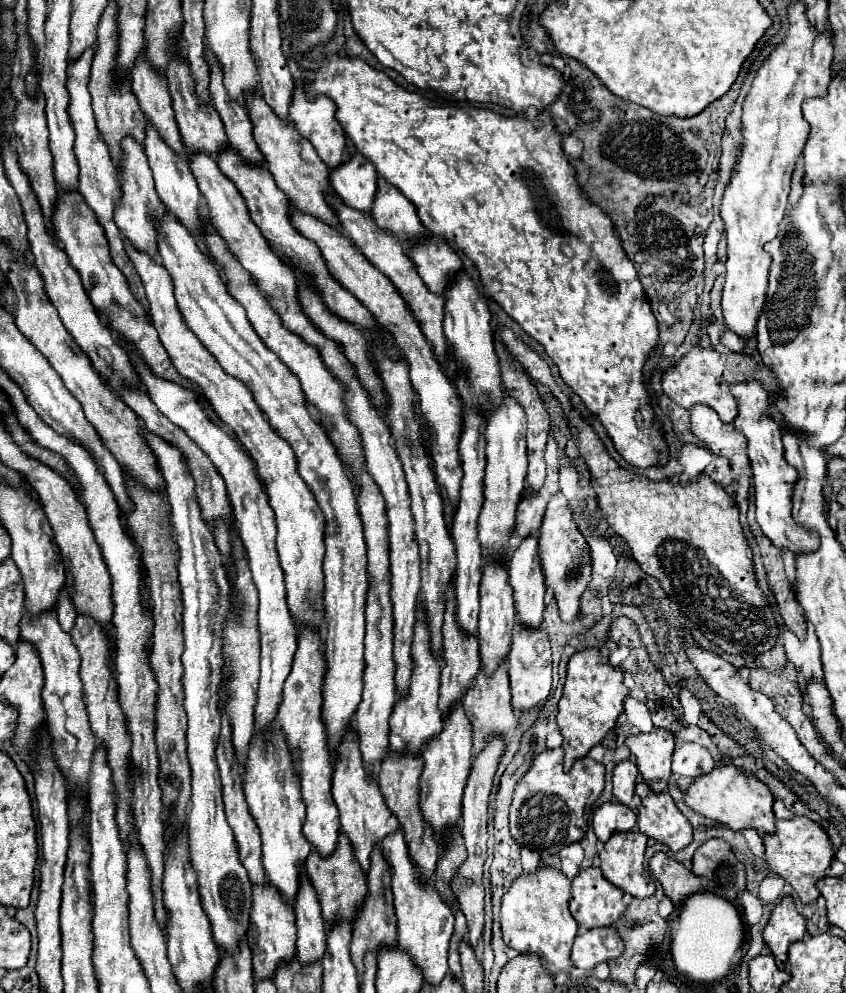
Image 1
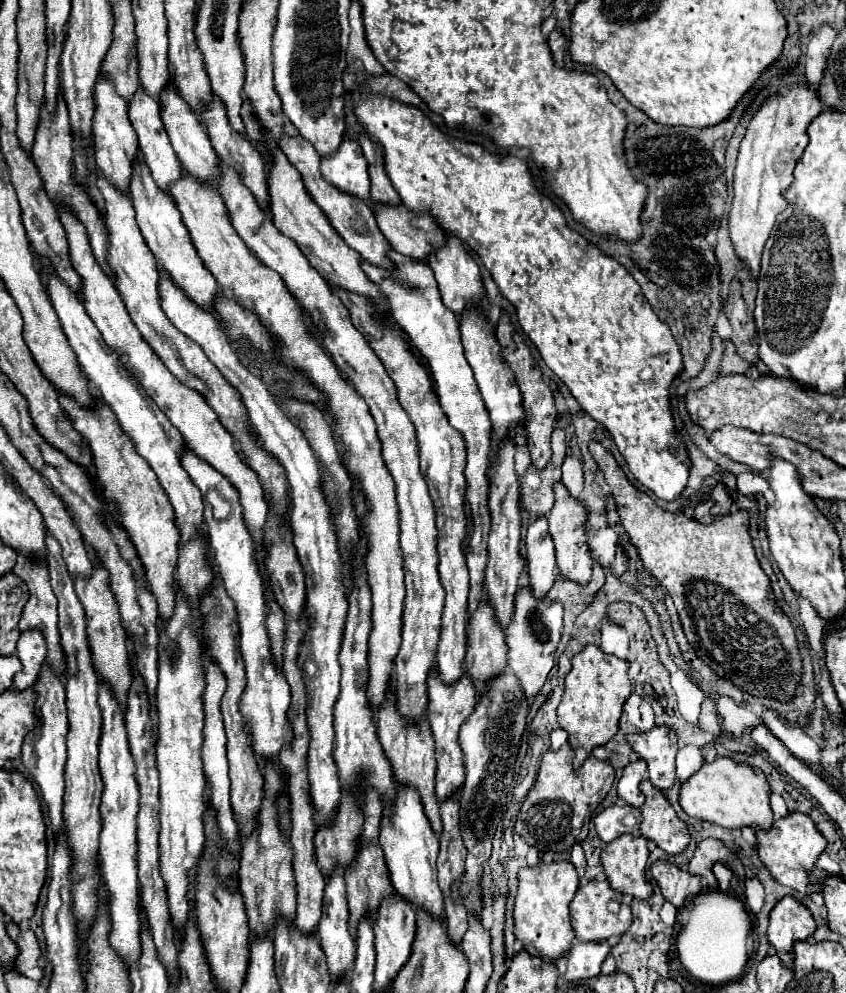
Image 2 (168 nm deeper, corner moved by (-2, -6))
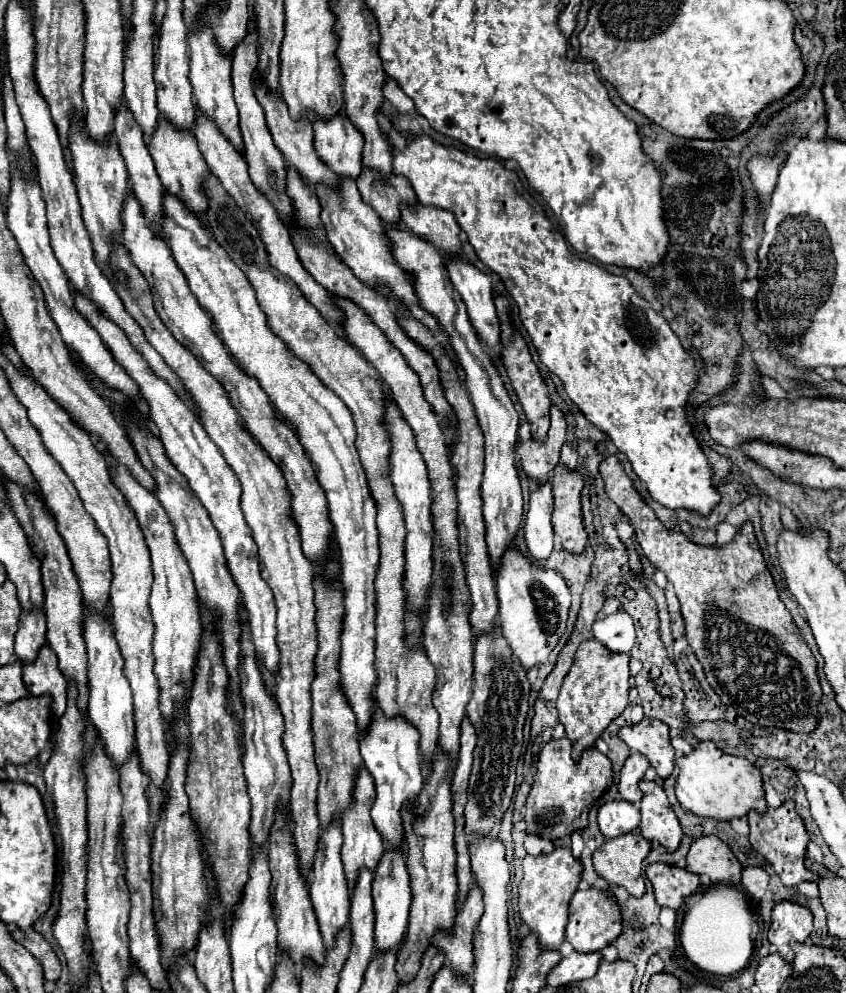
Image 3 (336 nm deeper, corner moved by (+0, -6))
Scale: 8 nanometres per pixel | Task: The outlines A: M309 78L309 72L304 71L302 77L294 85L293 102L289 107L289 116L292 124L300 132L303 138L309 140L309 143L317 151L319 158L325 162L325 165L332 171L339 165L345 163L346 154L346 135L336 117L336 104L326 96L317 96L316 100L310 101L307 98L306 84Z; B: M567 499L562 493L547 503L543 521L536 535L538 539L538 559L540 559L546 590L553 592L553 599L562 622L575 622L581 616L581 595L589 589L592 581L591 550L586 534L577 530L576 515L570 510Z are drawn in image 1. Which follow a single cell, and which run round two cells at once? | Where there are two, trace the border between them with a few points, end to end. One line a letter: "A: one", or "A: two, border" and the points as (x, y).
A: one
B: one

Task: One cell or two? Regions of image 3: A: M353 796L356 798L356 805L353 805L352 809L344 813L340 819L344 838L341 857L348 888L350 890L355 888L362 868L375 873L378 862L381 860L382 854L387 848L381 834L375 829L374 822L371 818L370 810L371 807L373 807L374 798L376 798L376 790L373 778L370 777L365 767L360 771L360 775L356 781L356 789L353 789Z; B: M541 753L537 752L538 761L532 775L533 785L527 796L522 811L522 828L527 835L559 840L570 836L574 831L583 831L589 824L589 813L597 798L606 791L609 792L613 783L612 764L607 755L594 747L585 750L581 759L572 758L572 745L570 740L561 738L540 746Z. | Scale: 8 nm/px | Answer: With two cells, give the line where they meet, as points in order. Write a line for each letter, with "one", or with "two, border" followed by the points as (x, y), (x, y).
A: one
B: one

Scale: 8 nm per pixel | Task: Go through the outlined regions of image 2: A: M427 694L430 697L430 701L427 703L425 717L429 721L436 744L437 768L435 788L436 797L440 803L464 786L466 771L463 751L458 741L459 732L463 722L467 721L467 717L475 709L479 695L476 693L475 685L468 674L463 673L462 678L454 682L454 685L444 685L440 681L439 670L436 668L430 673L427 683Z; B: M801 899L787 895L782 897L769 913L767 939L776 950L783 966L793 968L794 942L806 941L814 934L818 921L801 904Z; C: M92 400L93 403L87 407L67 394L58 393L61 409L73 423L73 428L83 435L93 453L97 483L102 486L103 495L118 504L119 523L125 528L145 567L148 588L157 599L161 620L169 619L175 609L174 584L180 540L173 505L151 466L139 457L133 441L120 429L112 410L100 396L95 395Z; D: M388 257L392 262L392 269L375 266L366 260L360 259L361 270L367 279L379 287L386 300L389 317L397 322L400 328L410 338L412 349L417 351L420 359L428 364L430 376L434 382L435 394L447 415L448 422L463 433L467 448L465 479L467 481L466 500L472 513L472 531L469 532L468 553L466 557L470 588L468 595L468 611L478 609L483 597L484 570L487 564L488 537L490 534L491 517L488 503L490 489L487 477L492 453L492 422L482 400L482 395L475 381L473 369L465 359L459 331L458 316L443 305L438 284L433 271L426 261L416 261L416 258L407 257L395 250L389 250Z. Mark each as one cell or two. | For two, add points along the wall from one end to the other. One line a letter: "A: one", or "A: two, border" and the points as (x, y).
A: one
B: one
C: one
D: one

